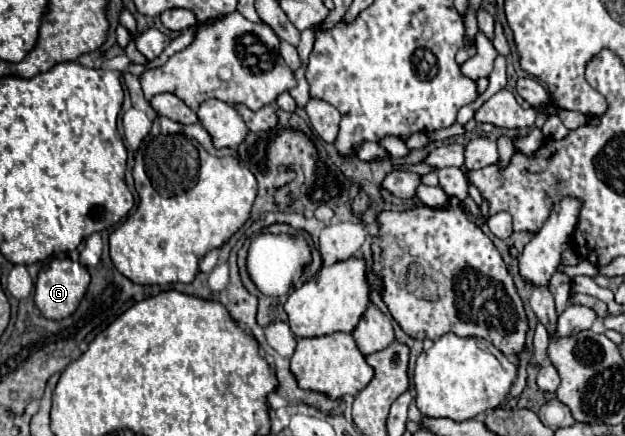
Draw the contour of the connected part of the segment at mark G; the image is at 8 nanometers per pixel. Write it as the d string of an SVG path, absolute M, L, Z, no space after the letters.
M54 258L48 268L38 274L34 302L50 320L62 320L74 314L90 284L86 266L70 258Z

